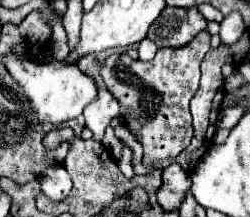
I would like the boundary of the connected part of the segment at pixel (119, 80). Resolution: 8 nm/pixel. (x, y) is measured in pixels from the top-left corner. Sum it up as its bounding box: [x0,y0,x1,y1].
[100,34,210,162]

